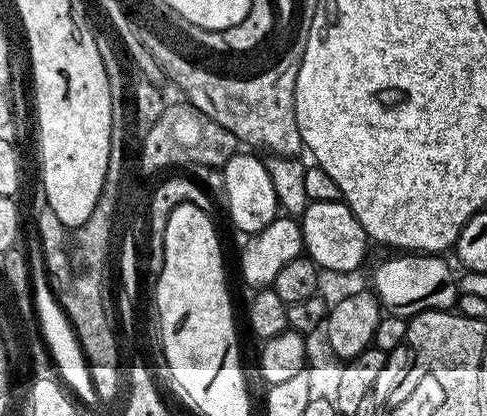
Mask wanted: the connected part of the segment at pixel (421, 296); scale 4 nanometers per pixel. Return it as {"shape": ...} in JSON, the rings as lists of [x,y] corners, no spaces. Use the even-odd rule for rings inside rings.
{"shape":[[[391,254],[375,268],[373,291],[379,298],[382,311],[393,316],[410,318],[418,312],[442,308],[451,310],[456,307],[461,295],[457,276],[451,273],[449,265],[439,254]]]}

